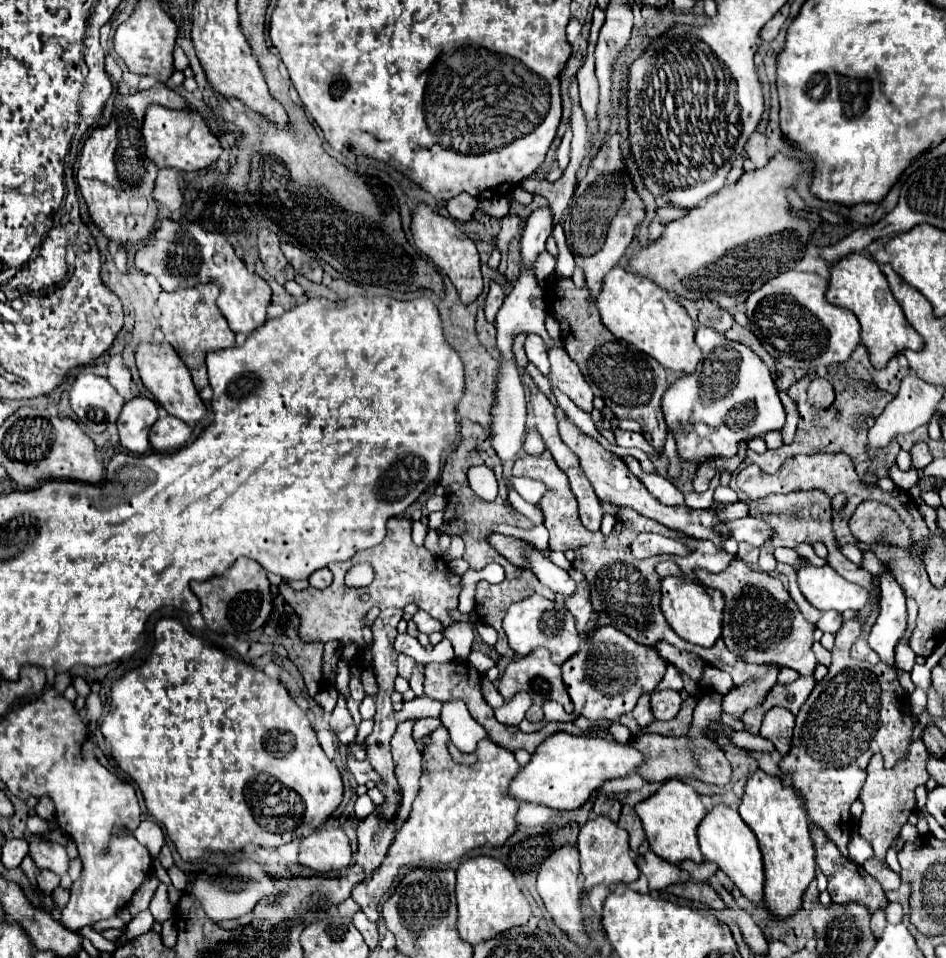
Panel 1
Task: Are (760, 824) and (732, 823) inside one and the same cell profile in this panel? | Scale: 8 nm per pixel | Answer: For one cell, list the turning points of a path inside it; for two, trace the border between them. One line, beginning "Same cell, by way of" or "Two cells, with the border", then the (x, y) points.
Two cells, with the border (737, 808), (745, 824), (755, 833), (762, 852), (765, 873), (764, 901), (762, 904)

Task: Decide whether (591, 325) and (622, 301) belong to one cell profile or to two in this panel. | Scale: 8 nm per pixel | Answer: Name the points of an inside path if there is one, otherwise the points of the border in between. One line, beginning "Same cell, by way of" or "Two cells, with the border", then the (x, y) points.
Two cells, with the border (594, 301), (603, 324), (619, 340), (624, 340), (627, 344), (632, 344), (635, 348), (645, 353)

